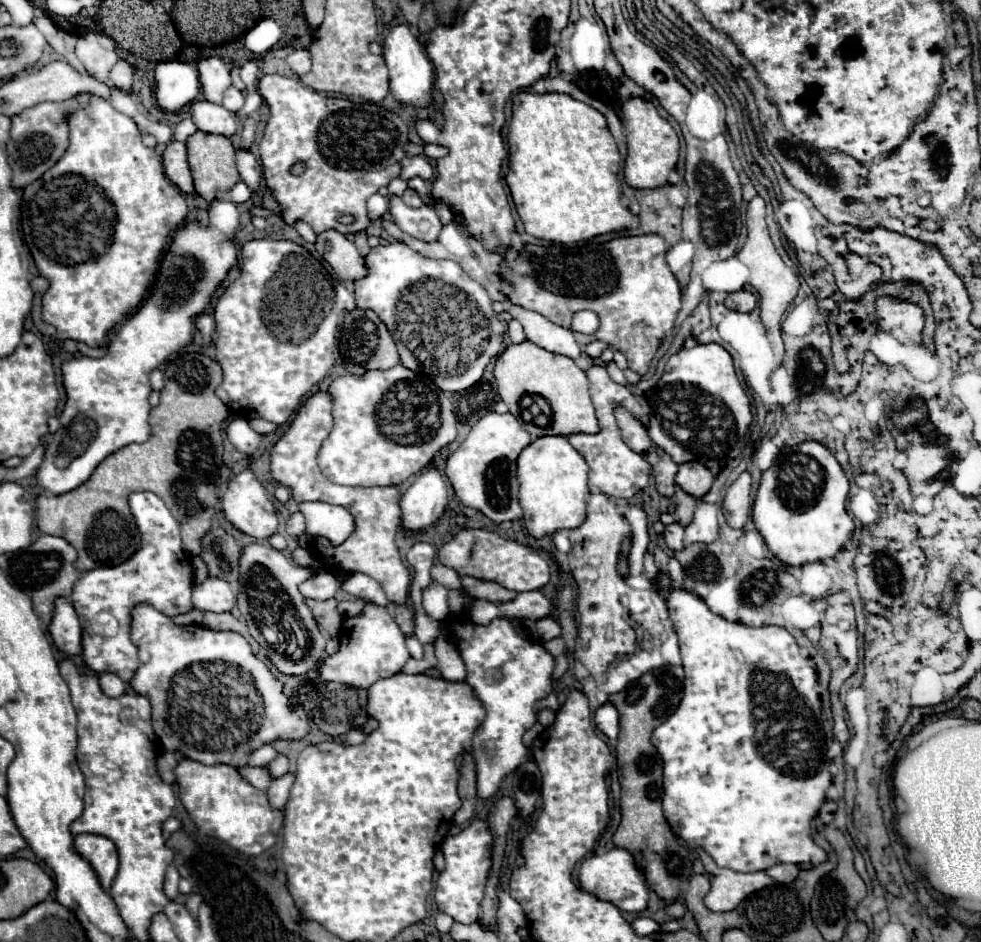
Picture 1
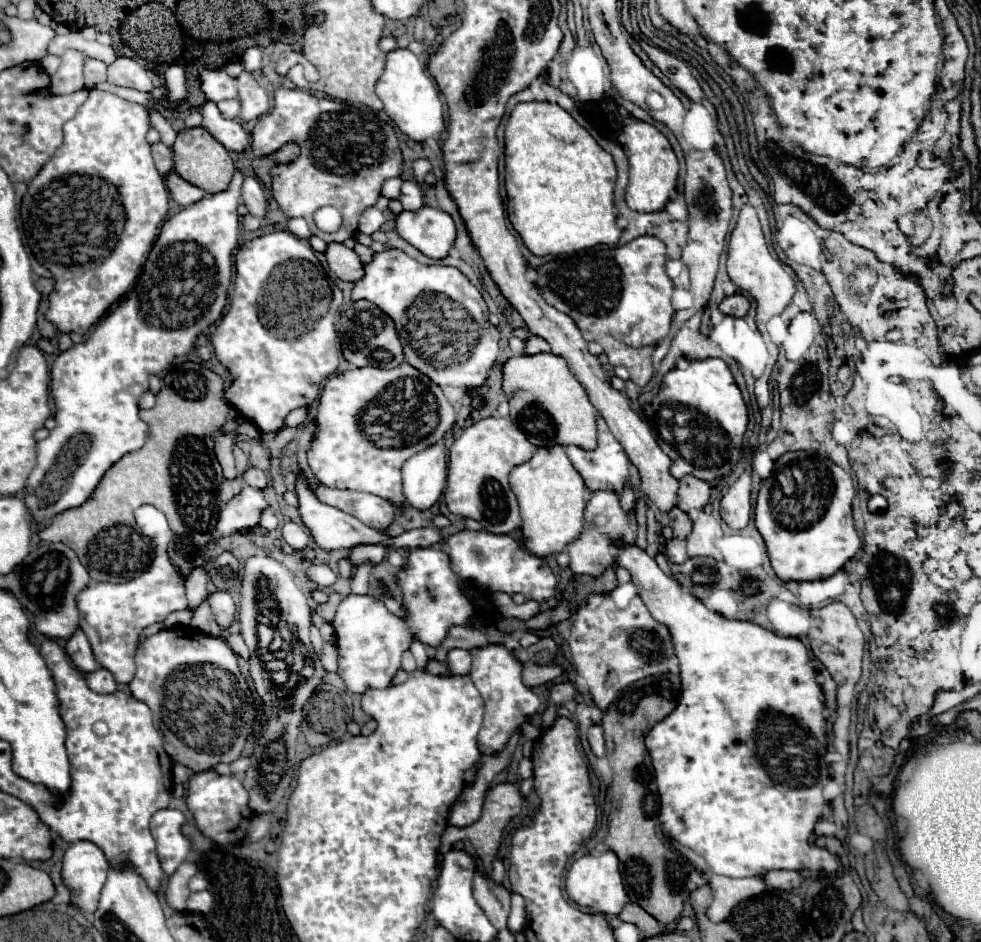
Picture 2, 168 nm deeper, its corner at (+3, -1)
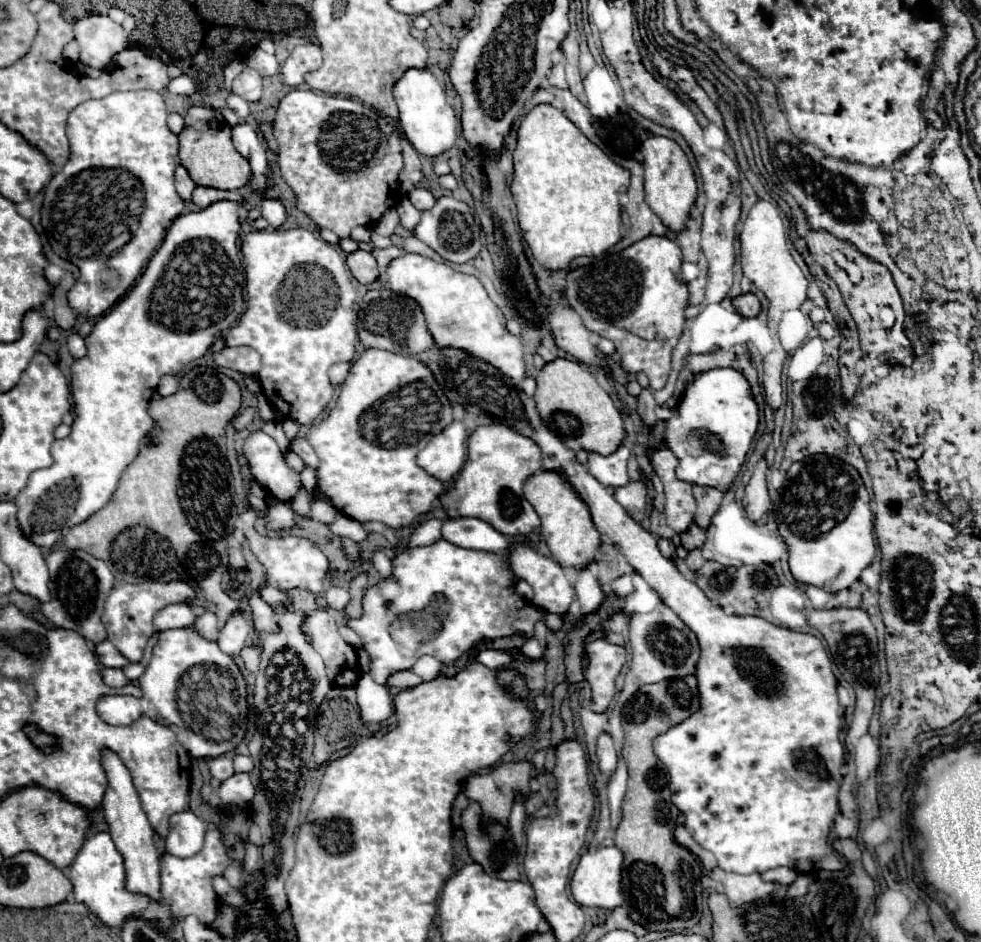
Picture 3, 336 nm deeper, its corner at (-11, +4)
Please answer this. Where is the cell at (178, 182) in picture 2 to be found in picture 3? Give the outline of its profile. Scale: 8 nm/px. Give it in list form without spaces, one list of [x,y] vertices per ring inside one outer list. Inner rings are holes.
[[[195,187],[193,191],[193,197],[191,201],[197,205],[197,207],[207,207],[219,199],[233,199],[233,201],[241,201],[241,195],[235,193],[235,191],[221,191],[221,189],[211,189],[211,187]]]

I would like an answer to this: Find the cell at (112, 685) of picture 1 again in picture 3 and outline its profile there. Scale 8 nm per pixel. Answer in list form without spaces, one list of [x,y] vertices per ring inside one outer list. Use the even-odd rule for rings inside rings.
[[[103,669],[103,681],[109,685],[109,687],[123,687],[129,683],[129,679],[125,677],[123,669]]]

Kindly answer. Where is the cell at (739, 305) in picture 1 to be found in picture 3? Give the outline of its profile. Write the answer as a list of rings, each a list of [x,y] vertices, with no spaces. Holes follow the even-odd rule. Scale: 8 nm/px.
[[[745,293],[733,299],[733,307],[743,315],[743,317],[757,317],[761,311],[761,303],[757,299],[757,295],[753,293]]]

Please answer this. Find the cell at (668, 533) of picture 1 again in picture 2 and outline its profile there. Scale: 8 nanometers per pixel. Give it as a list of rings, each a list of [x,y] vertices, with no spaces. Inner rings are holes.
[[[673,538],[667,542],[667,558],[675,564],[683,564],[689,556],[687,556],[687,548],[685,548],[685,540]]]

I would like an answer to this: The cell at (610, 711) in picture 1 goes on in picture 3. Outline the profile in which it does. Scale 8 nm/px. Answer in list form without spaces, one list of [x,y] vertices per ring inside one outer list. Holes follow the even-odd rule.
[[[601,733],[597,741],[597,757],[601,773],[613,773],[617,765],[617,753],[613,747],[613,737],[609,733]]]

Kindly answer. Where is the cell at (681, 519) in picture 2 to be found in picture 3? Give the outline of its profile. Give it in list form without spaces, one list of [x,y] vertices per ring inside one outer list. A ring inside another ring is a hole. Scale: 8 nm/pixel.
[[[691,523],[689,529],[681,533],[681,543],[683,543],[683,547],[687,551],[697,549],[697,547],[701,547],[705,543],[705,531],[697,523]]]

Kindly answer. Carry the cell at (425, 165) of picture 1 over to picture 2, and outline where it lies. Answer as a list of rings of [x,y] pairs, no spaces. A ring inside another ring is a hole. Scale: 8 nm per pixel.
[[[391,178],[391,180],[387,180],[387,182],[383,184],[383,188],[381,188],[381,194],[383,194],[385,198],[389,198],[389,200],[397,200],[397,198],[399,198],[399,190],[401,190],[401,184],[403,184],[401,178]]]

